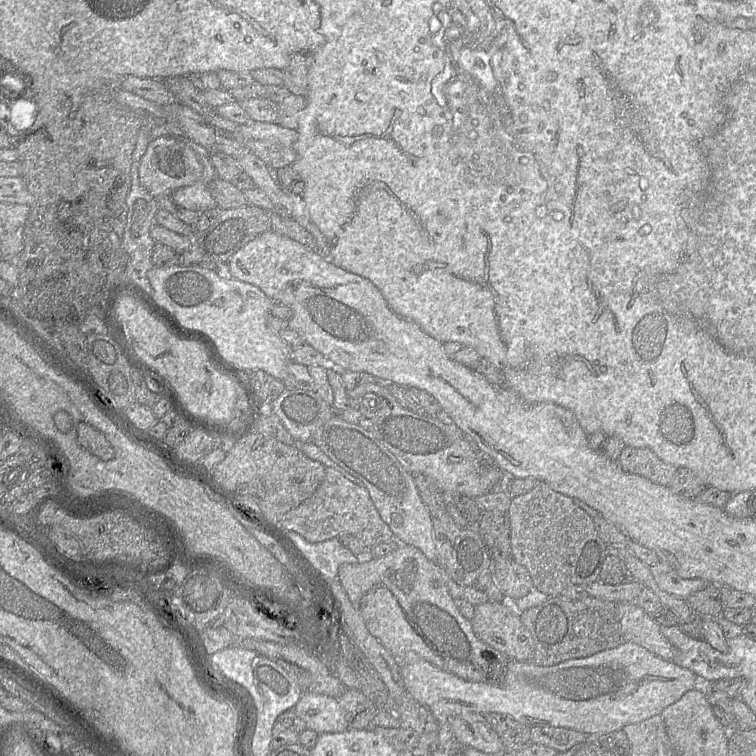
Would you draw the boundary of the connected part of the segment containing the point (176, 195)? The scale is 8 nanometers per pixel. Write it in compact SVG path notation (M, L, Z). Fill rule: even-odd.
M186 137L181 139L190 146L196 153L199 161L203 166L201 177L191 185L178 188L171 193L171 198L177 207L189 210L203 212L217 206L215 199L212 197L208 184L213 181L216 171L211 163L210 155L212 152L204 146L197 144Z

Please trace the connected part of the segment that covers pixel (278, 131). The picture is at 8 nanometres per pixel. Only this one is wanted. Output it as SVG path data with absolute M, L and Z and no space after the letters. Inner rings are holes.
M250 121L241 126L240 140L250 153L257 156L271 170L278 170L290 166L296 160L295 142L298 132L294 129L282 127L276 123Z

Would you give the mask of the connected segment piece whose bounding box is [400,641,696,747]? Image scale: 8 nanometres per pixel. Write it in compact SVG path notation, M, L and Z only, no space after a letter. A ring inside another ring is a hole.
M624 641L616 648L606 649L584 658L569 659L553 666L538 666L532 661L521 662L510 659L505 678L498 684L464 680L426 660L402 662L400 674L402 684L409 695L427 707L438 721L438 747L443 747L454 740L448 719L461 713L500 713L529 727L536 725L564 727L585 733L591 739L660 715L666 707L677 702L684 693L696 686L696 674L693 671L672 661L663 660L630 641Z

